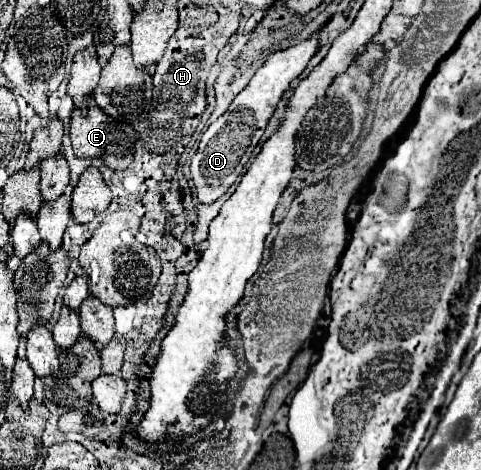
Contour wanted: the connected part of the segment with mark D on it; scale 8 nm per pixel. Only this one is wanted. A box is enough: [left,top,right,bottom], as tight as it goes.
[191,30,319,202]

